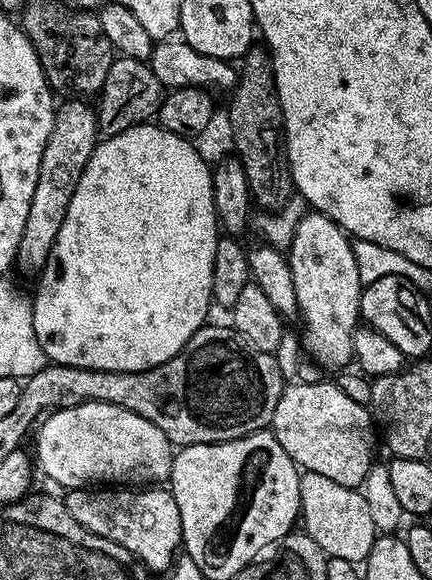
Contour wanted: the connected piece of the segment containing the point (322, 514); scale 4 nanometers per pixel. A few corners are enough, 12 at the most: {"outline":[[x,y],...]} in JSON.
{"outline":[[300,476],[300,521],[327,557],[365,562],[376,530],[361,491]]}

